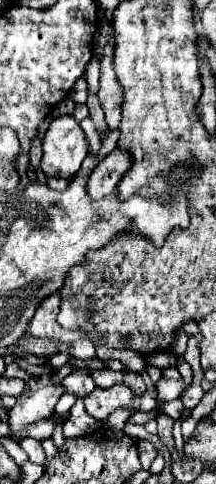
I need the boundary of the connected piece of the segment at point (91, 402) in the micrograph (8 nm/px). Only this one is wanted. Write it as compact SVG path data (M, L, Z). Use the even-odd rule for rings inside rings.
M114 385L110 389L100 389L96 387L90 395L84 397L86 411L100 423L106 423L106 417L116 411L118 407L135 407L137 411L147 412L156 409L157 392L146 391L143 395L137 397L126 387L126 385ZM146 399L150 399L147 402Z

